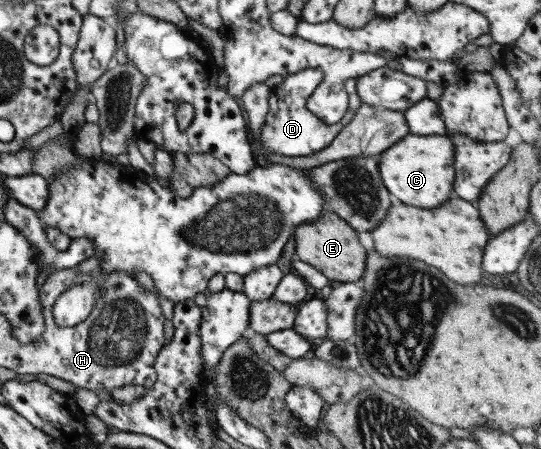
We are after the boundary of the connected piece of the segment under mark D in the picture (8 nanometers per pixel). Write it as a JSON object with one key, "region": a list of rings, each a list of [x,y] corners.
{"region":[[[303,68],[299,72],[283,76],[283,81],[275,85],[268,93],[268,111],[265,123],[261,125],[260,147],[266,151],[276,152],[281,156],[298,157],[309,156],[323,150],[333,137],[344,128],[362,105],[355,92],[355,78],[346,81],[346,96],[348,107],[345,115],[336,124],[325,124],[309,113],[306,107],[308,96],[316,90],[322,81],[322,72],[318,68]]]}

